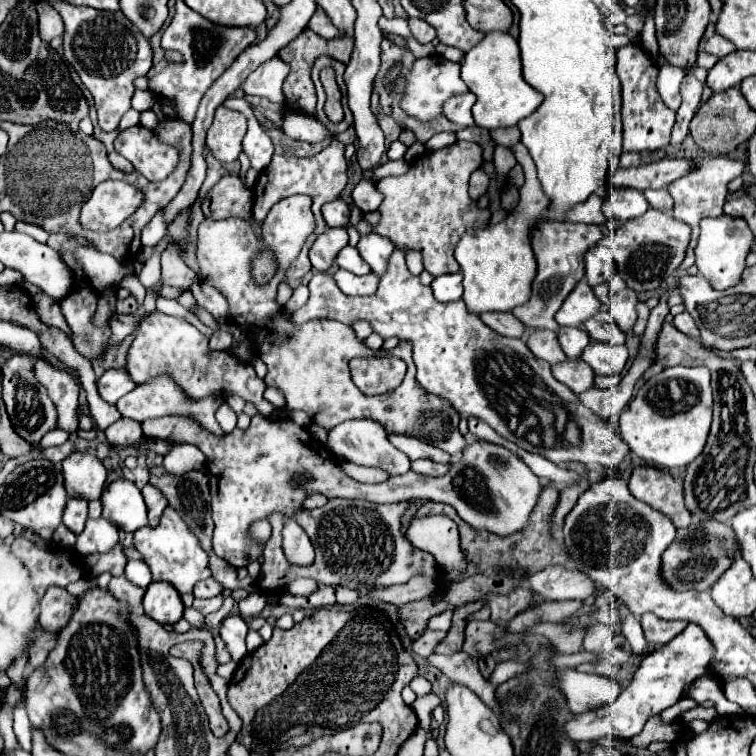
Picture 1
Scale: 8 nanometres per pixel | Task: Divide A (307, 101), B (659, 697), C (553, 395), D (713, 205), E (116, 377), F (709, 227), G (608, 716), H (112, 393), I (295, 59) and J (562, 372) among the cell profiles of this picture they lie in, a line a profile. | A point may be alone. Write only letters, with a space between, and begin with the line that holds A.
A I
B G
C
D
E H
F
J

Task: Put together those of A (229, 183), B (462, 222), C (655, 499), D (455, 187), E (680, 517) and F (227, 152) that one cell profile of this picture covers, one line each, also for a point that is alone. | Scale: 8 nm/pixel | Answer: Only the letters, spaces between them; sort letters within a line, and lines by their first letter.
A
B D
C E
F

